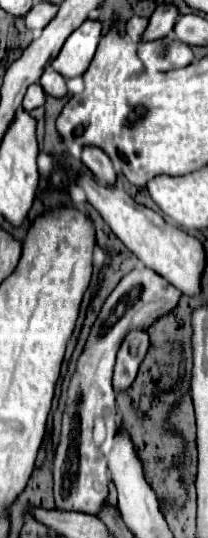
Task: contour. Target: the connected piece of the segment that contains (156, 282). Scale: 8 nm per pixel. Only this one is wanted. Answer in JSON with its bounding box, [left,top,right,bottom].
[55,268,181,514]

